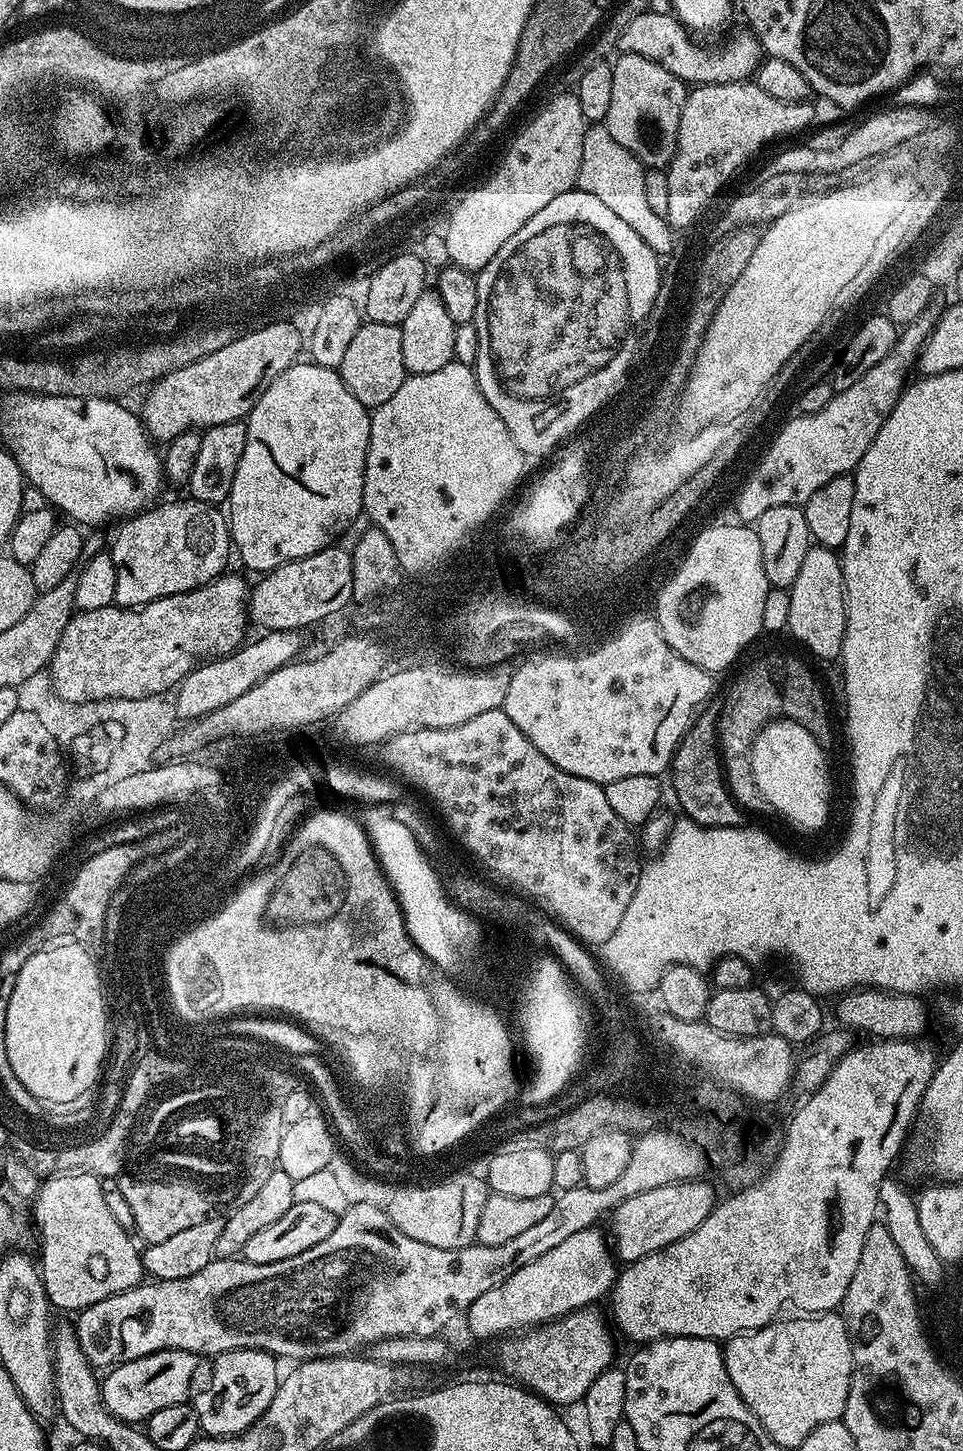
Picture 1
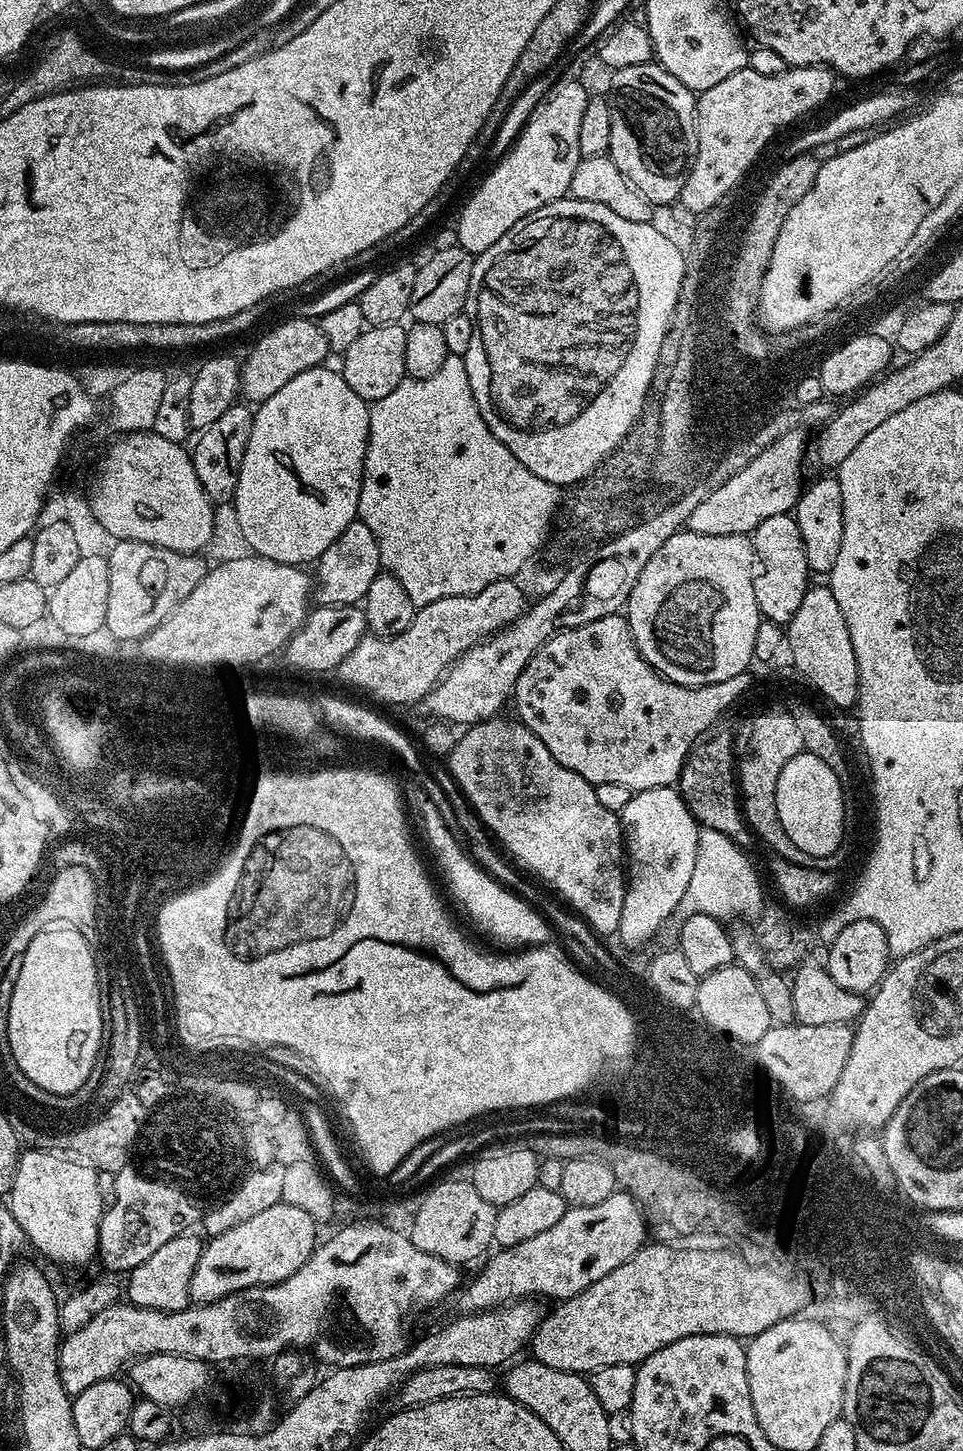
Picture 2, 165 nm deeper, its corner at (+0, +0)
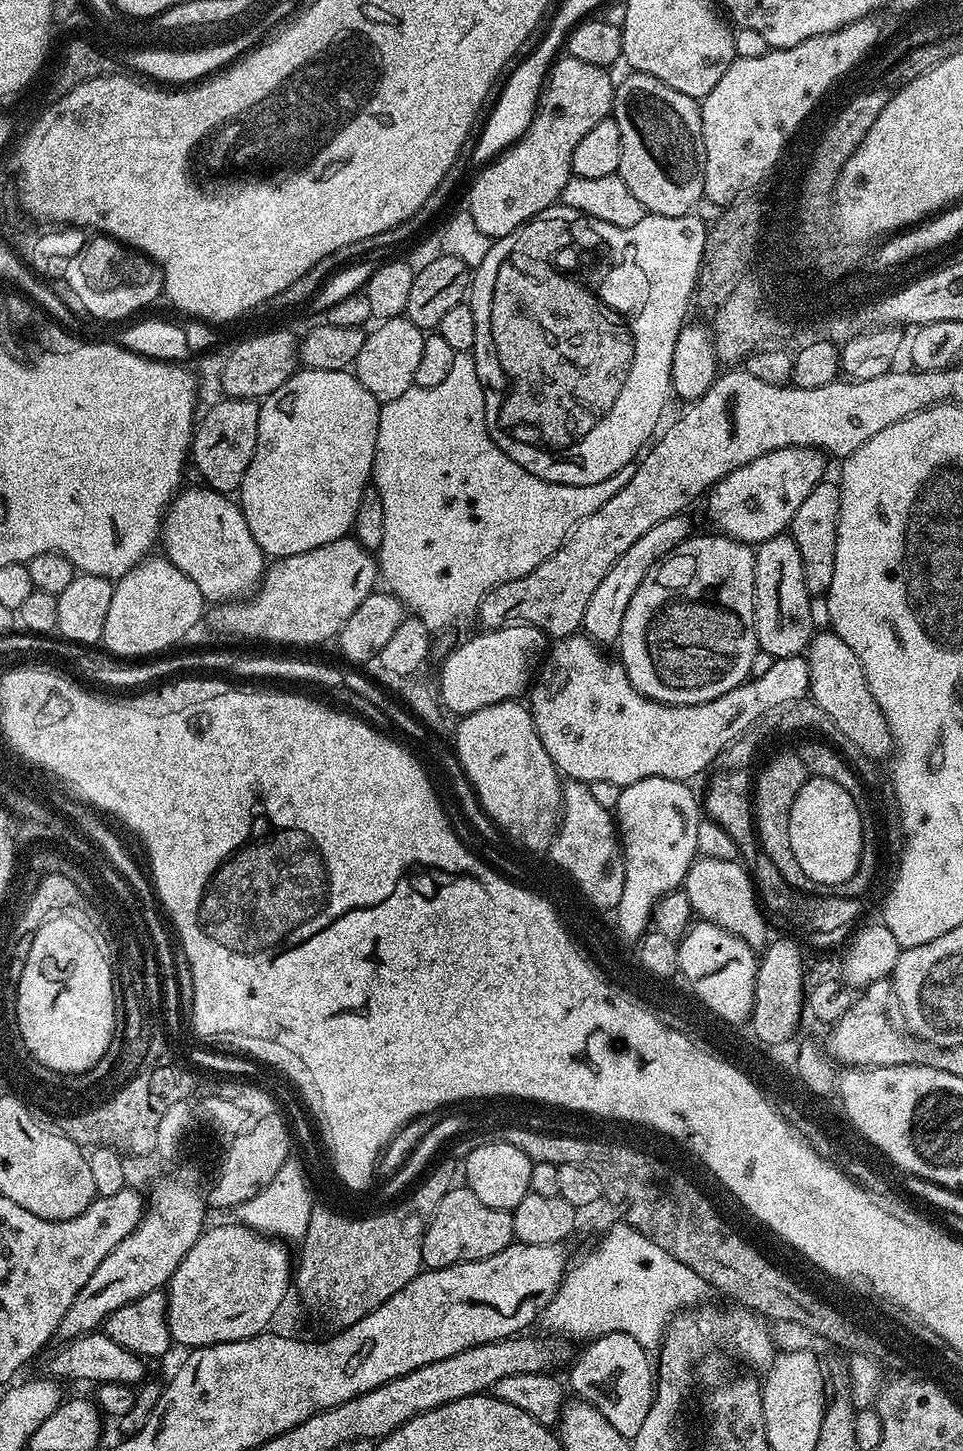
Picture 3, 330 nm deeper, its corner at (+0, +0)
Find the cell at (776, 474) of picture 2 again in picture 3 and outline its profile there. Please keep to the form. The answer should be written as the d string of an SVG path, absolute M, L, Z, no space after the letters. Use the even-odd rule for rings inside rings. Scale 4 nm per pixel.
M688 514L662 518L662 522L657 522L606 570L606 578L598 582L598 587L594 589L594 594L590 594L590 602L586 602L586 614L584 615L583 631L592 640L601 646L615 645L620 638L622 630L622 618L626 618L626 606L630 606L630 598L634 598L634 590L646 578L646 574L663 556L669 556L681 544L693 535L692 520Z

